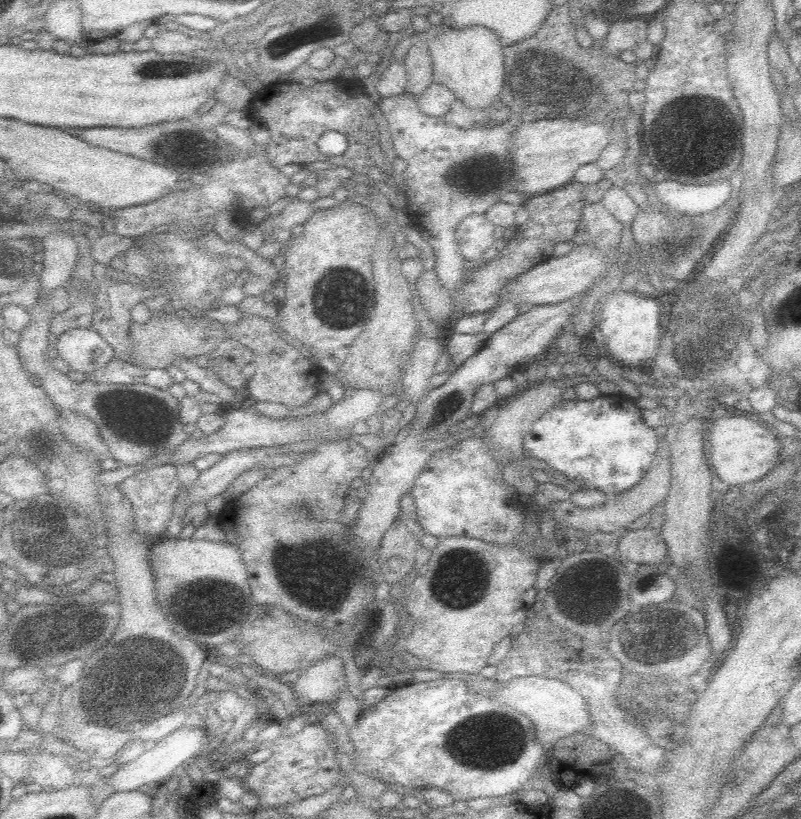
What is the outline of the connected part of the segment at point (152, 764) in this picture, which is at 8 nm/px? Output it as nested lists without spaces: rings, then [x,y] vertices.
[[[176,724],[176,728],[170,732],[170,734],[162,734],[162,738],[160,738],[160,742],[153,746],[152,754],[148,756],[148,760],[146,760],[146,756],[142,756],[142,758],[138,758],[134,764],[126,764],[124,768],[120,768],[118,770],[118,774],[116,776],[112,776],[112,786],[114,786],[114,790],[116,792],[122,792],[122,790],[136,790],[136,788],[140,788],[140,786],[148,786],[148,784],[152,784],[152,778],[158,782],[158,780],[162,780],[162,782],[166,782],[170,776],[172,776],[172,772],[180,766],[180,764],[184,764],[186,760],[190,760],[192,756],[196,756],[198,752],[200,752],[200,748],[202,748],[202,744],[204,744],[204,732],[202,730],[196,730],[196,728],[182,728],[182,724],[178,726]]]

